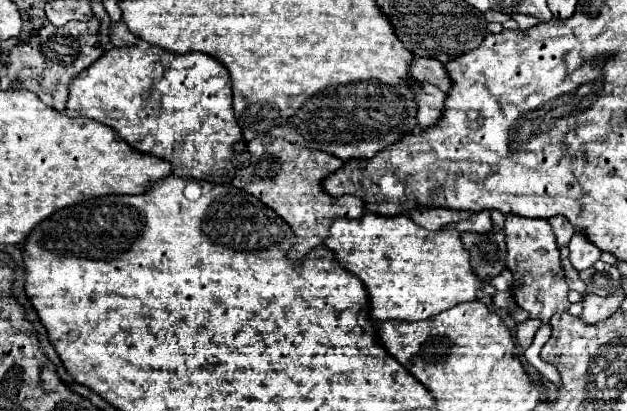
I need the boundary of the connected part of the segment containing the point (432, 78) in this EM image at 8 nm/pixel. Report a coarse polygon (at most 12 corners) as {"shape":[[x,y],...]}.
{"shape":[[415,58],[409,74],[439,90],[449,90],[443,64]]}

